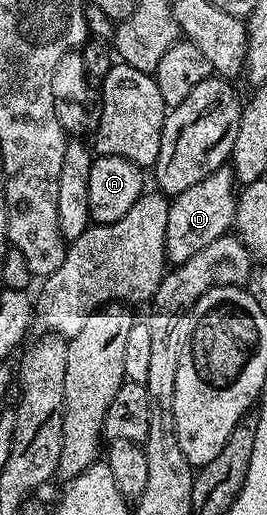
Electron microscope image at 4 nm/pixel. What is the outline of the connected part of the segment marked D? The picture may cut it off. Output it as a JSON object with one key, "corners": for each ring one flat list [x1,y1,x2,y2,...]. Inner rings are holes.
{"corners":[[223,166,204,182,196,182,188,190,170,200,168,210,168,230,166,231,166,258,171,265,183,264,196,254,196,250,204,250,208,242,216,242,216,238,227,235,234,228,234,215,238,197,234,173,229,167]]}

